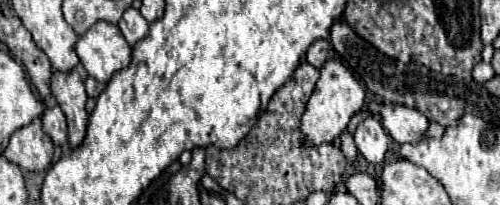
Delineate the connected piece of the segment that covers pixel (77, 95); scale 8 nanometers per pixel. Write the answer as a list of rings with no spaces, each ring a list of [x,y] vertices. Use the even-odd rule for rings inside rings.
[[[76,69],[66,73],[54,71],[50,77],[50,89],[68,119],[68,137],[70,137],[68,145],[78,147],[84,141],[88,125],[88,113],[84,109],[86,105],[84,79]]]

